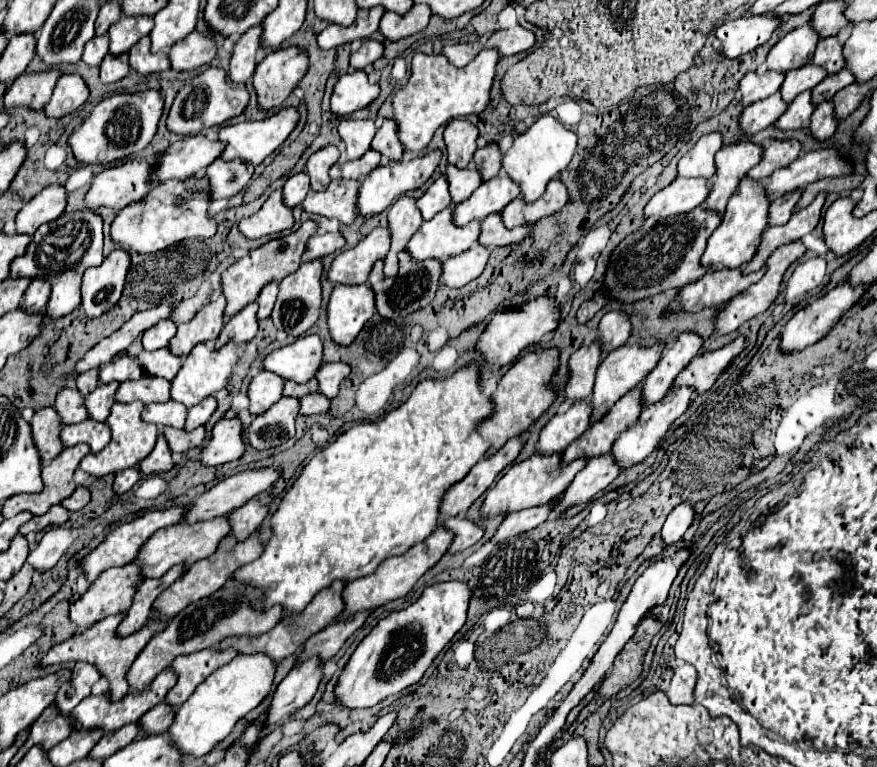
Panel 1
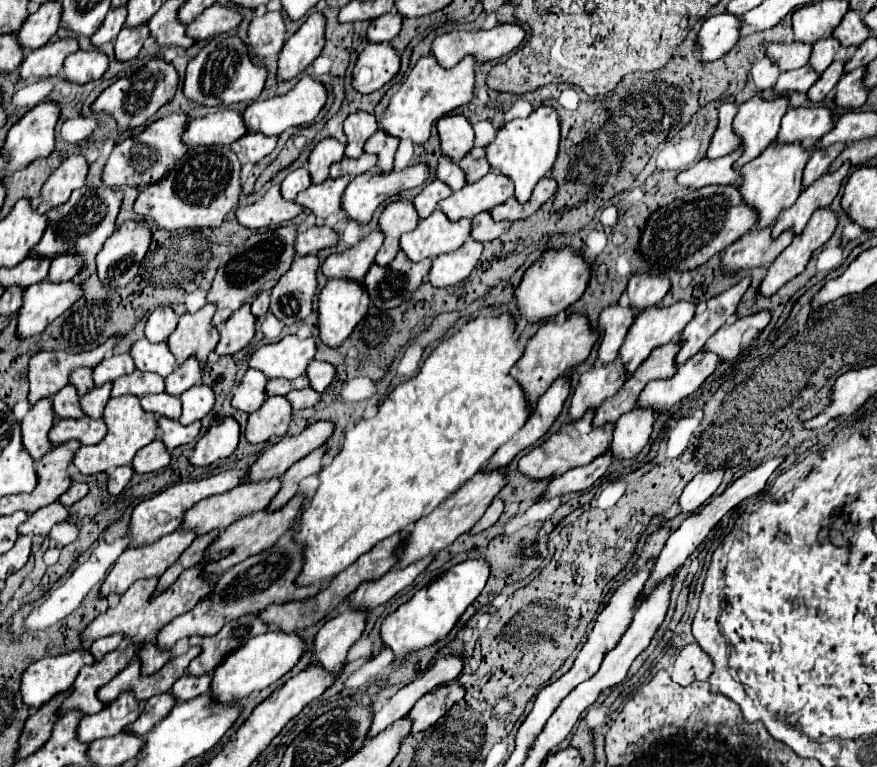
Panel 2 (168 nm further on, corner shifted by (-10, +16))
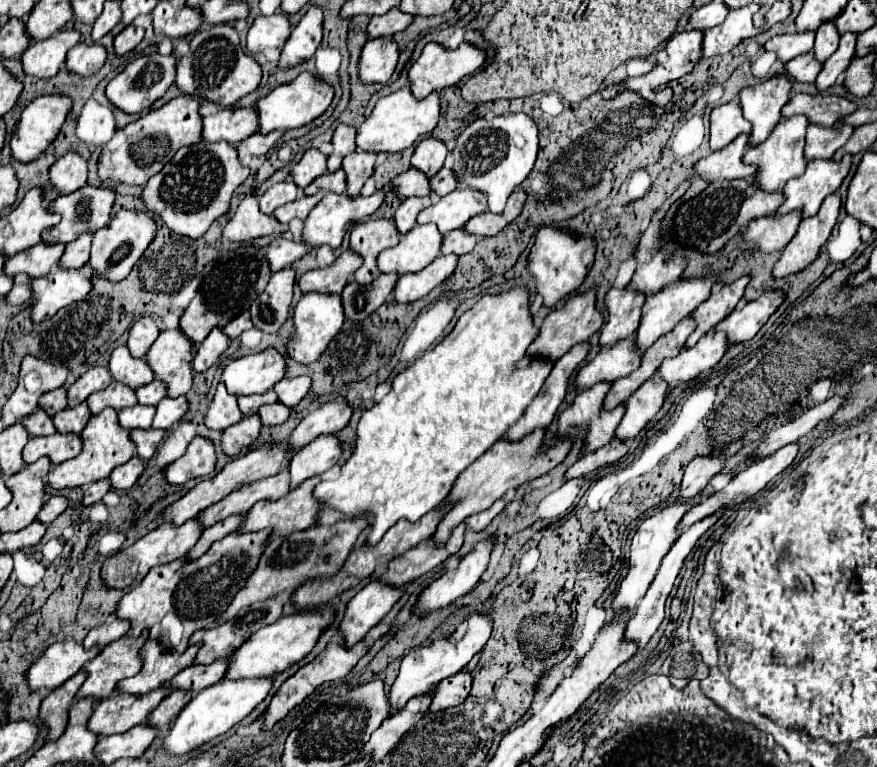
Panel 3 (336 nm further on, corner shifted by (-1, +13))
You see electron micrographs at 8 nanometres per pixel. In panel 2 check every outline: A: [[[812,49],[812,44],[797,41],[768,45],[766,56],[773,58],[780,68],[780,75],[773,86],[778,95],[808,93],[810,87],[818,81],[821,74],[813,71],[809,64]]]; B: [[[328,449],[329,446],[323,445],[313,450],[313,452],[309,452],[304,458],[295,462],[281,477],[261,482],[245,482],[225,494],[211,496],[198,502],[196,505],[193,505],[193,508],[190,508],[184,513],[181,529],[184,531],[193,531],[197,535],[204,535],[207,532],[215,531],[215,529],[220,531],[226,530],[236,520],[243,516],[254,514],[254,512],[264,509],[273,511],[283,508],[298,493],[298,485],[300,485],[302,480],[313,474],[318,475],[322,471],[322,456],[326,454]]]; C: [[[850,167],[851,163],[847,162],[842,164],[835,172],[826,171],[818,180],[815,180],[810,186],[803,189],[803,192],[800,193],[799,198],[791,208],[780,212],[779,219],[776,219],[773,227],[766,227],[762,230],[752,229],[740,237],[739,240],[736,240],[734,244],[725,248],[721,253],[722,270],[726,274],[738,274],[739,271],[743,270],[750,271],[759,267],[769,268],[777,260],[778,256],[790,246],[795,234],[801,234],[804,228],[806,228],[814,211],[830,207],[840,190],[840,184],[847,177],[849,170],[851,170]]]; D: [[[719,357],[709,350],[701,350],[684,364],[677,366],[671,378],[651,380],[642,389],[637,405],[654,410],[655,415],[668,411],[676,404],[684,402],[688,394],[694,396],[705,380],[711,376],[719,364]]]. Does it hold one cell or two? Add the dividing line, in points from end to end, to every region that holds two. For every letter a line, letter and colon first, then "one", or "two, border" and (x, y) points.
A: two, border (808, 63), (800, 67), (780, 71)
B: two, border (281, 477), (282, 482), (279, 489), (269, 502), (267, 508)
C: two, border (772, 227), (771, 234), (773, 236), (787, 228), (790, 228), (795, 233)
D: one

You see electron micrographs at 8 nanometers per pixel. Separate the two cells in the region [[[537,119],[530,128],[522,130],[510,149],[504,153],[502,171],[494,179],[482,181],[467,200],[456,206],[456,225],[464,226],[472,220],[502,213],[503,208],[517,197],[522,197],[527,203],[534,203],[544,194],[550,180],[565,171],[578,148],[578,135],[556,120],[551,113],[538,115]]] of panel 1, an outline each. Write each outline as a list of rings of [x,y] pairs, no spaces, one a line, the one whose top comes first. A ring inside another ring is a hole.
[[[551,113],[538,115],[537,119],[514,139],[502,160],[502,170],[506,171],[511,181],[519,185],[520,197],[527,203],[534,203],[544,194],[550,180],[565,171],[578,148],[578,135],[556,120]]]
[[[502,170],[494,179],[482,181],[467,200],[456,206],[454,222],[464,226],[472,220],[502,213],[503,208],[517,197],[520,197],[519,185]]]

